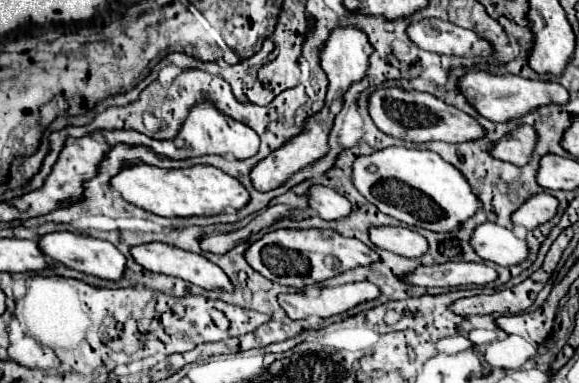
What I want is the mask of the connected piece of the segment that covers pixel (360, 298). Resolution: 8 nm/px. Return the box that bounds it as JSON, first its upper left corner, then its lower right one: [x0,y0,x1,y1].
[278,281,380,319]

